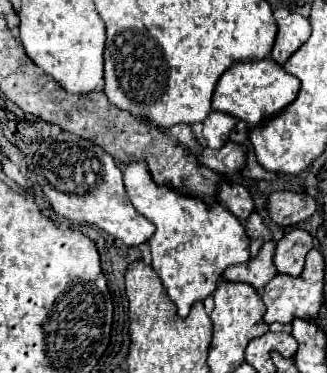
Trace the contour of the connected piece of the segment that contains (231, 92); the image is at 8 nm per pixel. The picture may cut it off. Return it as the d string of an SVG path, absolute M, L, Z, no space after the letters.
M263 58L259 62L237 62L219 78L215 94L213 94L213 110L231 114L247 124L257 126L279 114L287 104L295 100L299 92L299 80L283 70L271 58Z

